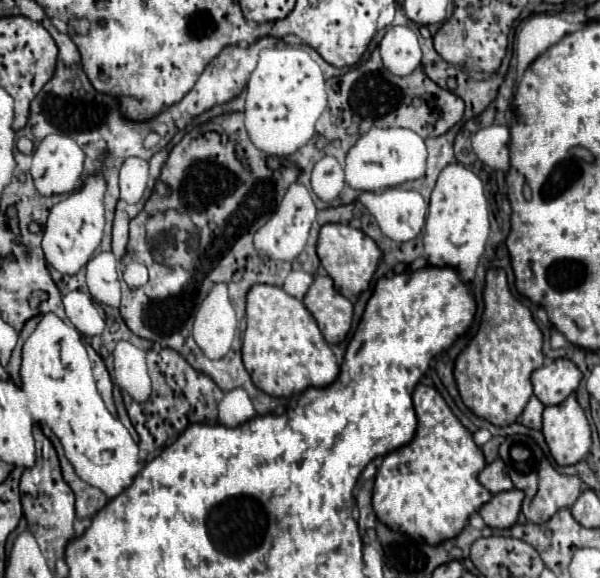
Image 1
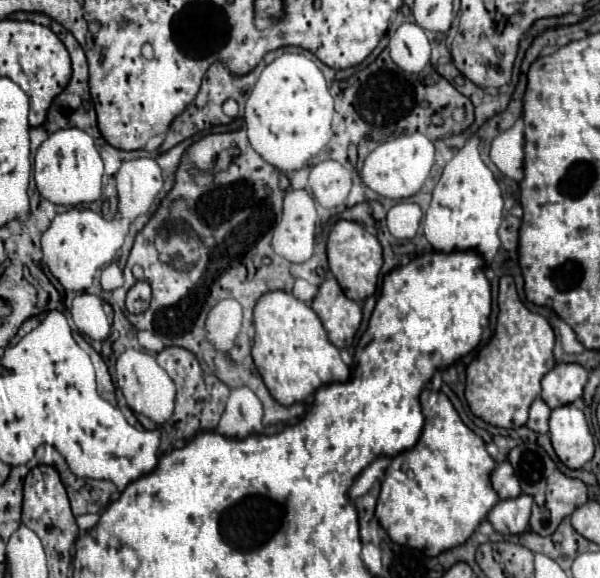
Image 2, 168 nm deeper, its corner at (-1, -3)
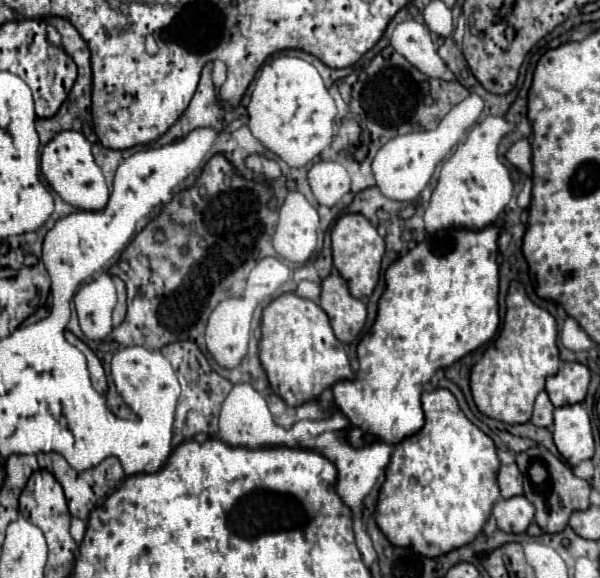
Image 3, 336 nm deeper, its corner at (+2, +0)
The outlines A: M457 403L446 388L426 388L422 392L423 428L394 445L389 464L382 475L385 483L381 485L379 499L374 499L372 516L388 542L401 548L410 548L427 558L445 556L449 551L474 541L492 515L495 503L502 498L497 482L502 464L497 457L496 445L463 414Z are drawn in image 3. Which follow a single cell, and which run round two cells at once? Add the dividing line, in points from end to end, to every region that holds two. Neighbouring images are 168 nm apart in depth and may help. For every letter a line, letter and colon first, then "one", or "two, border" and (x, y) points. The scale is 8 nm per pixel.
A: one

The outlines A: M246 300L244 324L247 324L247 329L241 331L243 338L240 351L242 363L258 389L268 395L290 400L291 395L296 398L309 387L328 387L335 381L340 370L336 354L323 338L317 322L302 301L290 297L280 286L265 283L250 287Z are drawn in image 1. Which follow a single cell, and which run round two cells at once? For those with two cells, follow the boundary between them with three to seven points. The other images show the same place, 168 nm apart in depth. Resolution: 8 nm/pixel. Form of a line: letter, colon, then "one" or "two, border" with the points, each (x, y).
A: one

